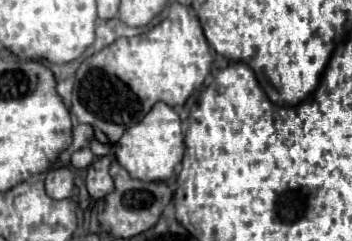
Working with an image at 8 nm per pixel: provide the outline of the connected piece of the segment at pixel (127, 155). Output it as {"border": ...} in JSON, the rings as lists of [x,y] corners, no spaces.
{"border":[[[156,103],[140,123],[126,129],[126,133],[114,145],[114,149],[116,149],[118,163],[130,173],[130,177],[140,179],[140,181],[168,179],[184,155],[182,123],[180,123],[178,113],[172,107],[168,107],[166,103]]]}

